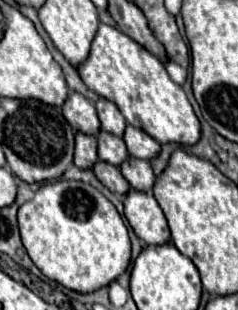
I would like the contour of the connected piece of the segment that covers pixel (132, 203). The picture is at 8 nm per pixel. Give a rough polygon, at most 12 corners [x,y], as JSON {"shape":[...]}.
{"shape":[[130,189],[124,215],[148,245],[170,241],[154,195]]}

